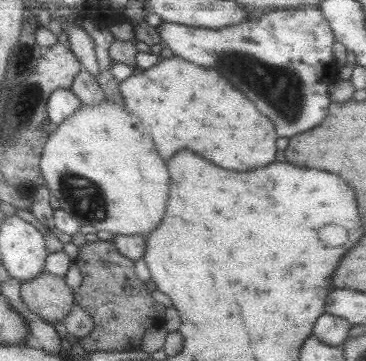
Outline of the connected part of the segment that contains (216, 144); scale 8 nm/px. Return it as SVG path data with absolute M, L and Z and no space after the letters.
M175 55L171 58L160 58L151 68L136 70L124 78L118 83L118 88L123 98L123 106L137 116L151 132L155 148L163 160L167 160L175 150L187 148L207 158L215 166L227 170L251 170L255 166L267 166L269 162L275 161L277 136L271 122L261 116L261 112L237 88L233 88L227 78L221 78L219 72L211 68L197 66Z

